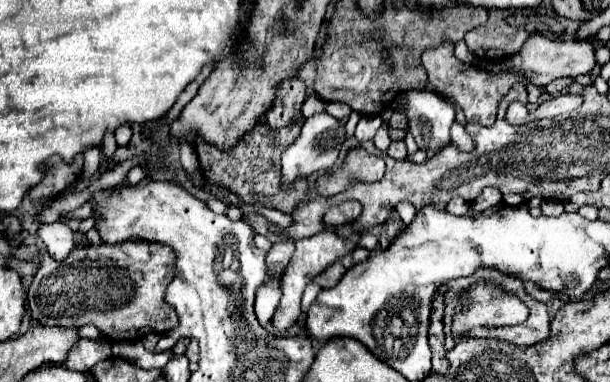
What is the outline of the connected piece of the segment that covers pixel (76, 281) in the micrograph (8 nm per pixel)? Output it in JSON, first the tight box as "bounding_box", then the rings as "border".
{"bounding_box":[28,241,178,341],"border":[[[126,241],[120,245],[76,245],[64,261],[42,253],[38,271],[28,289],[28,309],[40,325],[94,325],[112,341],[138,341],[146,333],[166,333],[178,325],[174,309],[164,301],[164,291],[174,279],[174,253],[166,245]]]}

